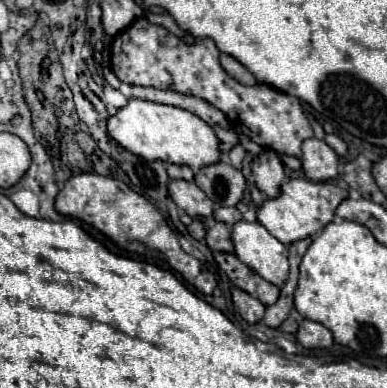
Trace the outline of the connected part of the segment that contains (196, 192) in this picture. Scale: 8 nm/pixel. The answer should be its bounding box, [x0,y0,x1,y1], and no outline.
[169,180,213,216]

